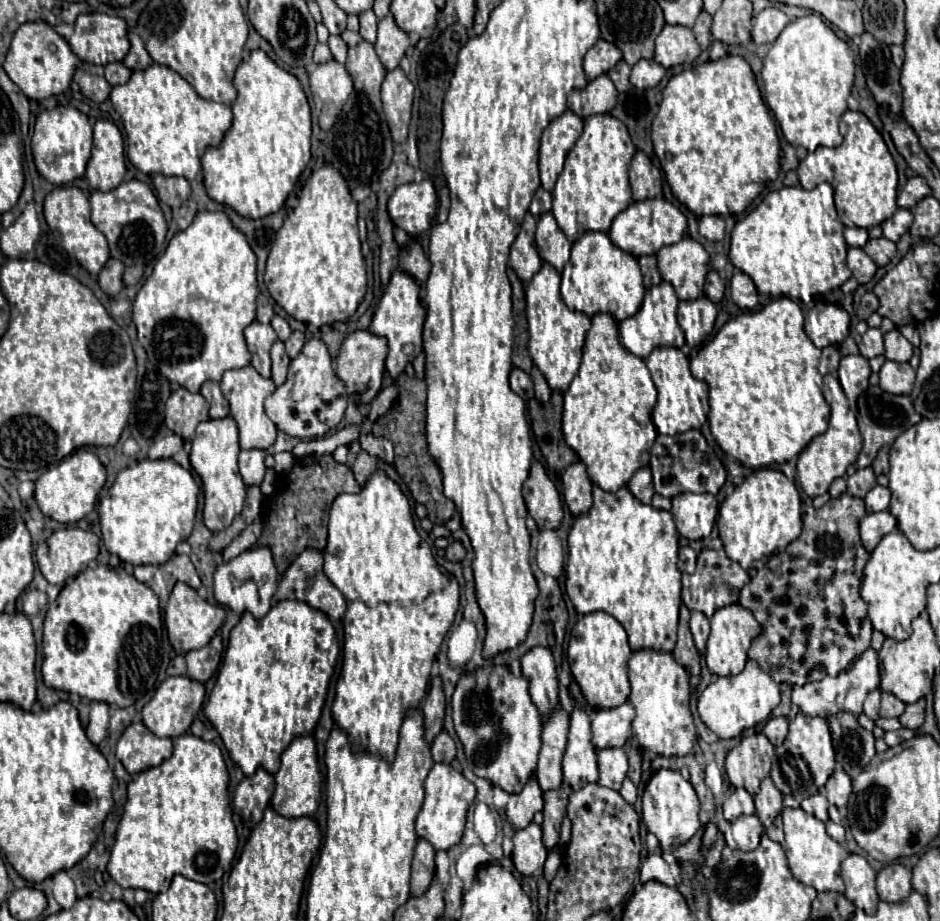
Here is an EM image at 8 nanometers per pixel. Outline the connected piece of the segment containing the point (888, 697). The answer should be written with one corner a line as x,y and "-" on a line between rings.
882,693
880,697
880,717
888,719
898,719
904,713
904,703
898,701
892,693

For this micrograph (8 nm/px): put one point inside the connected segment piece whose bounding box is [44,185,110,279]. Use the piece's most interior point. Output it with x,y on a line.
67,211

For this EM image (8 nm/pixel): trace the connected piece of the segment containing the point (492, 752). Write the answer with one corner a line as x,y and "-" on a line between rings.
484,667
474,673
464,673
452,695
452,709
454,709
454,729
464,745
468,767
478,777
486,777
492,785
502,787
510,795
520,793
524,785
534,777
540,751
540,735
542,735
542,717
534,707
534,703
530,701
528,681
524,677
512,675
508,667

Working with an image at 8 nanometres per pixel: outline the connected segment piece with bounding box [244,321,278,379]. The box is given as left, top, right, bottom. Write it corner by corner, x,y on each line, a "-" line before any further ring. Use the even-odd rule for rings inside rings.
254,321
244,329
244,337
248,343
248,351
252,353
252,367
264,379
270,379
270,347
278,339
274,329
270,325

